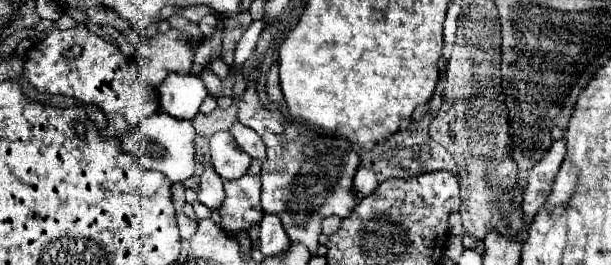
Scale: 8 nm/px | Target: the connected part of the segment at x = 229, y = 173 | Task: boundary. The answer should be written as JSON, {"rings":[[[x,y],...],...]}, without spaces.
{"rings":[[[215,132],[209,140],[209,152],[211,152],[211,164],[213,170],[223,180],[237,180],[243,174],[247,174],[251,166],[251,156],[243,152],[235,138],[229,132]]]}

